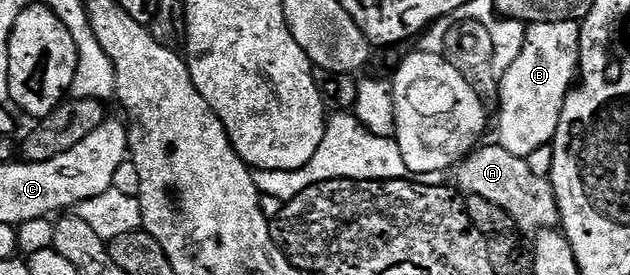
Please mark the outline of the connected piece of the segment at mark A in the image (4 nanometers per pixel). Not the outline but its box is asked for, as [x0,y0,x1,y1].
[455,143,560,233]

